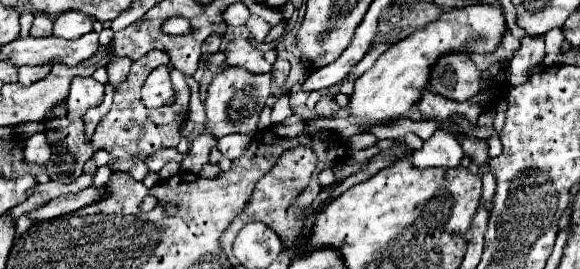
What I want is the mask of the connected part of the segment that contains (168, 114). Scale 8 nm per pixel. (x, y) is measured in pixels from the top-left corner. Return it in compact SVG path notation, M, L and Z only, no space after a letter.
M157 49L149 51L141 59L133 61L127 79L115 89L115 97L113 97L113 105L111 105L109 113L99 121L95 135L91 139L97 149L105 149L107 153L111 153L115 157L115 161L109 165L113 171L127 171L137 181L143 181L145 175L149 173L149 169L143 163L143 159L139 159L135 155L149 155L163 147L177 147L177 143L181 139L181 125L187 121L187 111L189 111L191 91L185 81L185 75L179 71L171 71L171 81L177 89L177 99L173 105L159 107L159 109L147 109L143 105L139 91L141 91L147 75L153 69L157 69L159 65L169 65L169 55L165 51L157 51Z

